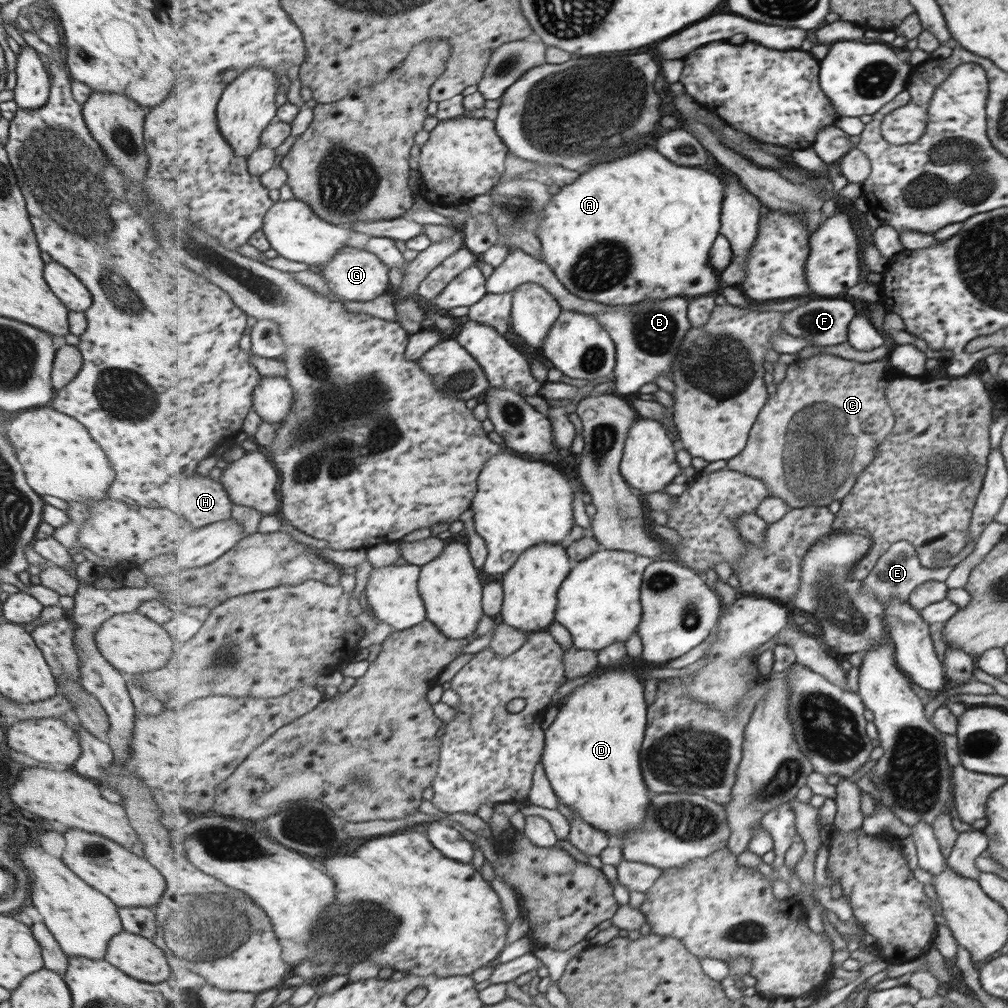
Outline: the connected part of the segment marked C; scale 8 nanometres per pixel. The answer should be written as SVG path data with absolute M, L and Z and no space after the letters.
M817 354L796 360L799 362L787 366L787 378L777 386L777 394L768 398L744 451L727 462L729 470L763 480L772 496L783 498L792 509L828 505L832 500L840 501L851 493L857 478L876 456L877 445L896 423L887 404L885 389L896 373L886 358L869 364L843 360L833 354Z

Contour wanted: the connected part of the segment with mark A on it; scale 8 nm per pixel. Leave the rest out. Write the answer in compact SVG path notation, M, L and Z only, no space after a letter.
M643 148L637 154L619 158L615 162L607 162L603 166L593 166L589 172L585 172L577 182L560 187L560 191L551 197L541 213L538 237L541 239L541 258L547 263L557 275L557 278L565 285L565 288L587 300L594 300L601 304L611 304L613 306L631 305L642 303L644 300L655 301L657 298L665 300L674 296L703 296L721 292L720 273L711 268L710 252L720 235L721 215L724 207L726 193L726 182L721 178L707 172L705 169L673 164L669 158L665 158L662 152L657 152L653 148Z

